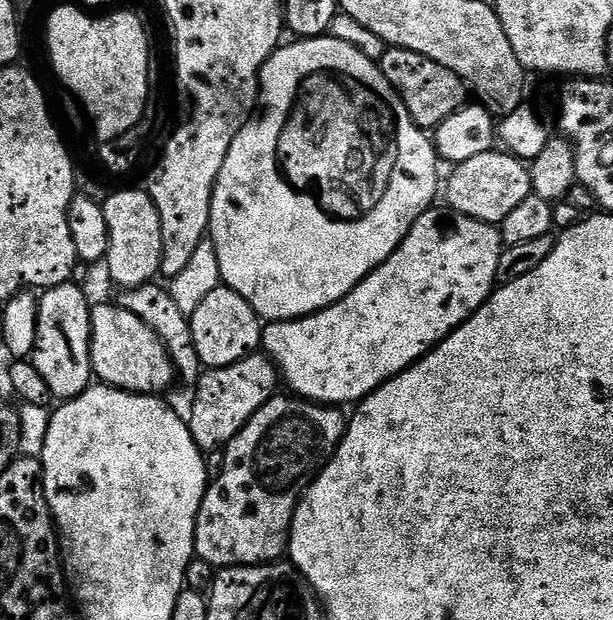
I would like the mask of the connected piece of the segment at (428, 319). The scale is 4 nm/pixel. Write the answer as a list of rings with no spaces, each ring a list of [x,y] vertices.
[[[443,209],[427,210],[410,228],[400,247],[341,302],[307,318],[268,322],[263,327],[263,353],[271,358],[283,381],[288,381],[292,389],[289,391],[295,397],[337,408],[344,408],[347,402],[359,404],[379,386],[409,370],[488,301],[498,286],[496,273],[502,249],[499,229],[493,223],[479,222],[454,209]]]

